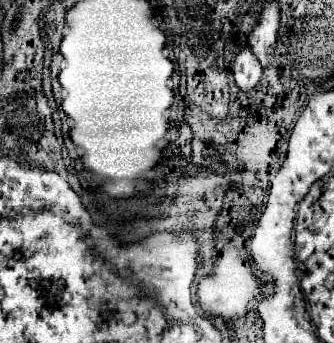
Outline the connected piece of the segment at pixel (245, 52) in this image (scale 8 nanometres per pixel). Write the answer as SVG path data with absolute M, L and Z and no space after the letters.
M244 47L238 55L236 55L236 61L234 61L234 79L236 79L236 85L244 91L244 93L250 93L256 89L260 77L262 77L262 67L260 63L256 61L256 57L252 55L252 51L248 47Z

